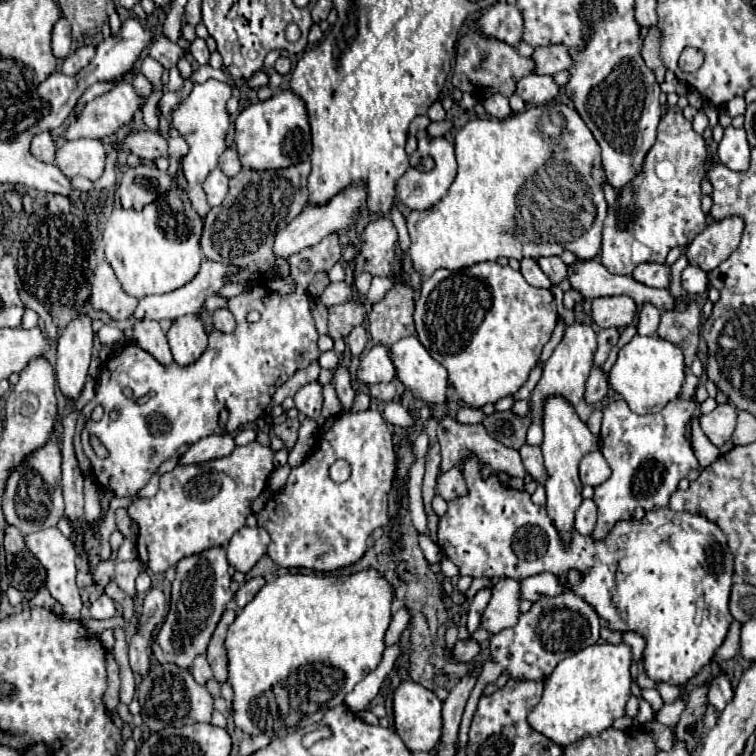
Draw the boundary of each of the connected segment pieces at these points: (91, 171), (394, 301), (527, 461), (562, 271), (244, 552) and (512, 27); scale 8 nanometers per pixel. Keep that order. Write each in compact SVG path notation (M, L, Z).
M69 140L57 150L55 164L67 178L85 176L97 182L105 168L105 146L101 140Z
M395 284L369 312L369 334L375 344L391 346L405 336L415 336L415 292L407 284Z
M523 444L523 446L519 448L519 452L521 452L523 464L525 464L529 476L533 476L539 484L543 484L545 478L547 478L547 472L543 470L541 448L539 448L539 446L531 446L531 444Z
M541 256L541 258L537 258L537 264L549 276L549 280L553 284L559 284L567 276L567 266L561 262L559 256L547 256L547 258Z
M243 526L239 532L233 534L227 546L227 560L235 570L247 574L267 552L267 544L269 544L267 530L263 530L261 526L257 528Z
M495 2L479 16L475 28L485 38L495 38L509 46L517 46L521 42L523 18L517 6L511 6L507 2Z

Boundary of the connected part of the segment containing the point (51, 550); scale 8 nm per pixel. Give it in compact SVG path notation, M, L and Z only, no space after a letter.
M45 528L45 530L37 530L33 534L29 534L25 538L27 542L27 548L39 558L39 562L45 566L47 570L47 590L51 592L51 596L55 600L61 602L63 606L63 616L67 620L75 620L75 622L81 622L81 594L79 594L79 588L75 586L75 574L77 574L77 568L75 568L75 558L77 558L77 552L73 548L73 542L63 536L59 532L59 528Z

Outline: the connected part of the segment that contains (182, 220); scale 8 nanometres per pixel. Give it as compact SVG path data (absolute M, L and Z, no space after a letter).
M179 188L163 196L167 198L155 200L141 210L113 208L101 226L107 262L113 266L127 294L139 300L149 294L167 294L185 286L195 278L203 262L199 248L203 218L193 210L189 198L179 198Z

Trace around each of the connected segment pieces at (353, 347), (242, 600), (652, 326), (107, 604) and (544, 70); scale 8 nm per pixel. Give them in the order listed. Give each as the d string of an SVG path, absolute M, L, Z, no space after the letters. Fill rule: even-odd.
M355 326L353 332L347 336L347 346L349 346L351 354L353 354L353 356L355 356L355 354L361 354L361 352L365 350L365 346L367 346L367 340L369 340L367 330L365 330L363 326Z
M251 578L249 582L245 582L245 584L237 590L237 594L235 594L235 602L237 602L237 606L243 608L247 602L251 602L253 596L261 590L263 584L265 584L263 578Z
M643 304L641 312L639 312L639 324L637 324L639 334L653 336L657 332L659 318L661 318L661 310L657 310L653 304Z
M103 592L95 602L91 602L89 612L91 612L91 616L97 618L97 620L113 618L113 616L117 616L117 602Z
M543 46L535 48L531 60L535 62L535 74L555 74L571 66L571 56L563 46Z

